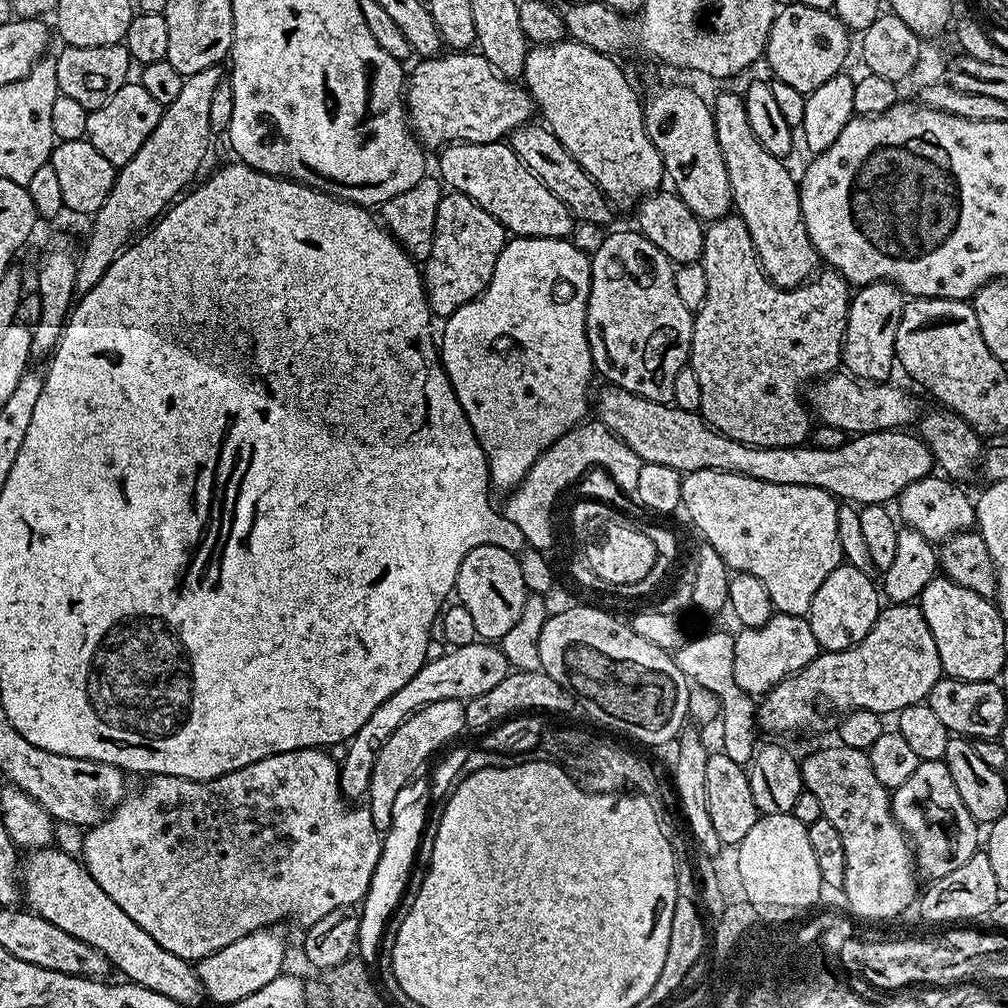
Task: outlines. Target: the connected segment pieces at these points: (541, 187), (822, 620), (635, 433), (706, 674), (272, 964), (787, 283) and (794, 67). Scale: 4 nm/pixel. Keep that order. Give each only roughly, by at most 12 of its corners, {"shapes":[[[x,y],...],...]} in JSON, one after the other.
{"shapes":[[[511,143],[449,144],[438,176],[516,236],[574,217]],[[826,574],[806,617],[821,649],[870,634],[882,607],[871,575]],[[605,387],[602,423],[645,464],[883,504],[933,475],[912,430],[763,448],[699,412]],[[718,630],[687,639],[676,665],[720,700],[723,752],[755,755],[756,702],[734,682],[734,642]],[[273,926],[195,961],[203,995],[231,1006],[285,971]],[[739,91],[712,117],[734,212],[777,288],[822,261],[797,177],[754,138]],[[779,9],[768,35],[772,76],[813,92],[848,60],[835,11]]]}

